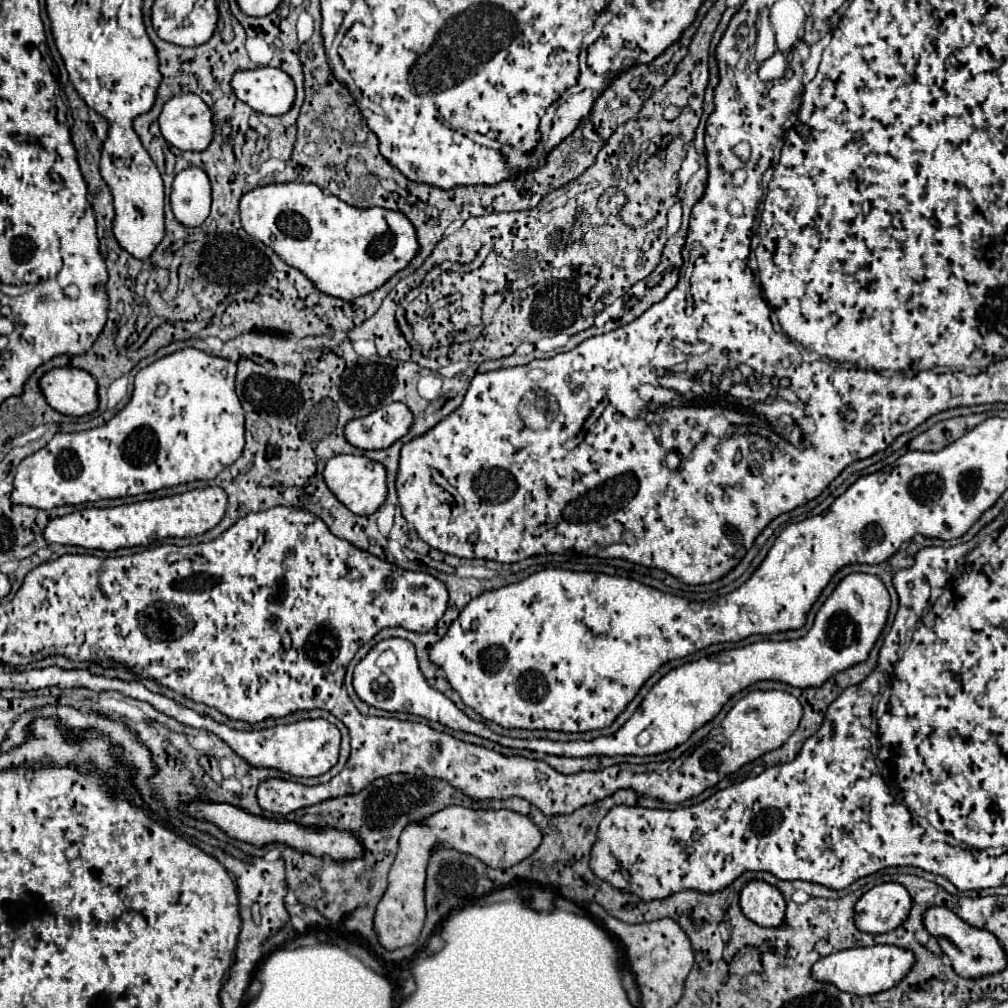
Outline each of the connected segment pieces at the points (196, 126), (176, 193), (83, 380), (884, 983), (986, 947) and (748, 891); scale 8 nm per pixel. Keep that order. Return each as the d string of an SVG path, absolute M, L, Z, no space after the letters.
M181 94L165 102L157 122L169 144L179 150L201 152L213 138L211 116L211 110L199 96Z
M187 168L175 176L171 210L183 226L199 226L207 220L211 206L211 184L203 170Z
M53 368L39 380L47 404L67 416L83 416L97 410L97 384L79 368Z
M877 944L871 948L849 948L825 956L813 966L813 976L819 982L835 984L843 992L865 996L891 990L907 976L913 964L915 964L915 954L911 950L903 950L899 946L889 946L889 944Z
M945 906L927 908L923 914L923 926L933 938L937 938L941 950L951 960L951 966L963 978L981 978L987 974L995 974L995 972L1001 972L1007 964L1007 956L1005 956L999 940L991 932L969 926L953 910L949 910Z
M751 880L741 890L741 910L759 926L779 926L785 916L785 898L775 886Z

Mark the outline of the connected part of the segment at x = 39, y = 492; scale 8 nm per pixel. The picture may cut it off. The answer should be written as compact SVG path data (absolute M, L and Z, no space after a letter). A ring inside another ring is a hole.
M183 348L155 360L137 372L129 404L109 422L85 432L59 432L47 442L47 446L27 456L17 466L11 502L49 510L65 504L155 492L165 486L177 486L193 480L213 480L225 466L231 466L241 456L245 446L245 416L235 394L235 372L237 366L231 360L211 356L197 348ZM161 384L167 386L167 392L157 396L157 388Z

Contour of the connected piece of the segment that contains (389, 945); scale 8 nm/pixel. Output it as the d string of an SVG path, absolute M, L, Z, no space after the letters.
M451 806L443 812L437 812L425 824L409 824L399 838L399 852L389 870L389 886L381 902L377 904L375 914L375 932L379 942L387 950L411 946L425 922L425 904L423 904L423 886L425 886L425 866L431 854L431 848L445 846L459 852L471 854L483 860L491 868L511 868L531 856L541 844L543 834L539 826L527 816L513 810L473 810L463 806Z

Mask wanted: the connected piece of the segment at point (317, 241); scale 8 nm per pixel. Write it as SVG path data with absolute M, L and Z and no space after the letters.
M303 182L269 184L247 192L241 198L241 224L249 236L269 244L285 264L303 272L319 292L341 300L377 290L419 250L415 228L401 212L353 208L337 196L323 194L319 186Z

